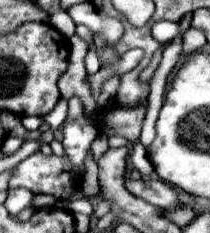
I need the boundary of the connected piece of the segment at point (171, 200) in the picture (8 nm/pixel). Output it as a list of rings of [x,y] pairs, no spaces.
[[[149,178],[127,180],[125,186],[133,196],[137,196],[149,204],[155,204],[161,210],[171,210],[171,208],[181,206],[177,190],[171,188],[169,184],[165,184],[163,180],[149,180]]]

